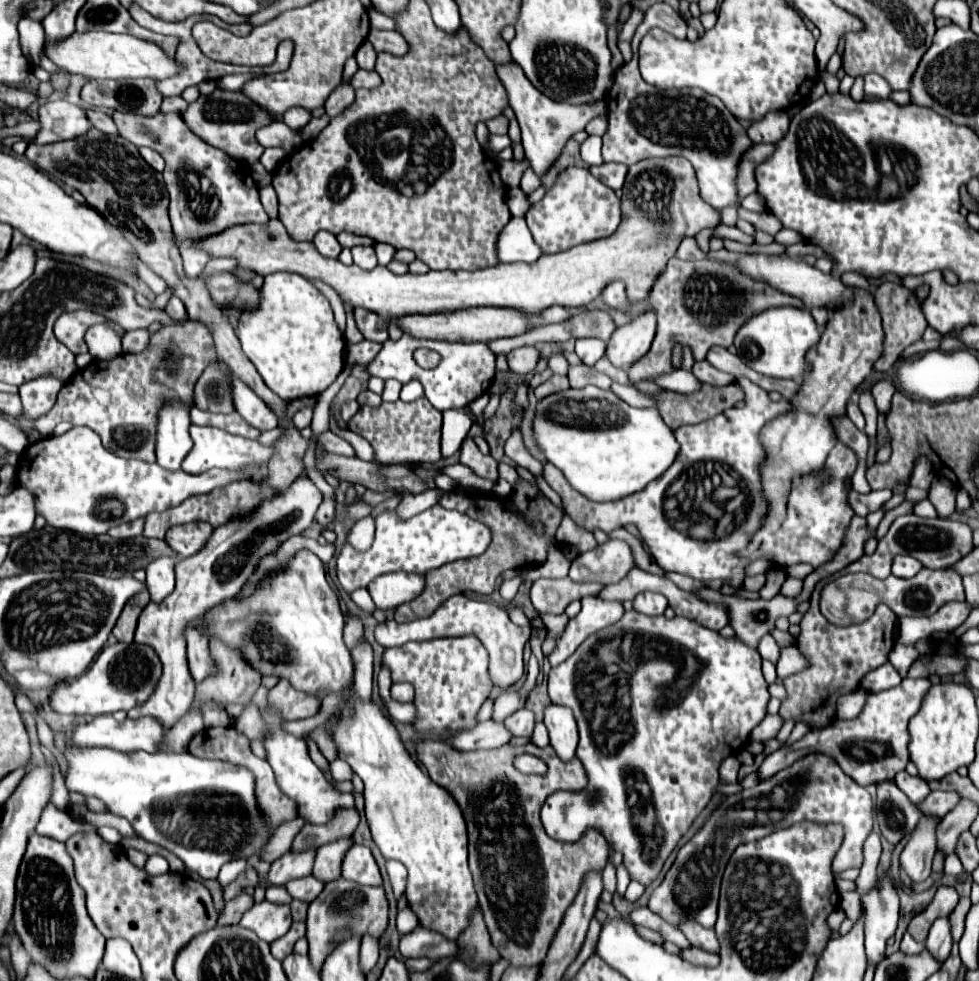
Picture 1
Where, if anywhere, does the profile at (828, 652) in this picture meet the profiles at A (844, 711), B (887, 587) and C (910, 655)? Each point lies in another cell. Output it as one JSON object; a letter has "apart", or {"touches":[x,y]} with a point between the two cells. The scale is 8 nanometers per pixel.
{"A":{"touches":[838,699]},"B":{"touches":[856,623]},"C":{"touches":[890,651]}}

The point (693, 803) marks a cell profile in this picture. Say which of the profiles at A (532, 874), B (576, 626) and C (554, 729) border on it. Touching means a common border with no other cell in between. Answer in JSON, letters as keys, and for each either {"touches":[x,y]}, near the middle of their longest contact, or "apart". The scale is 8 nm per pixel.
{"A":{"touches":[569,842]},"B":{"touches":[589,636]},"C":{"touches":[575,721]}}

